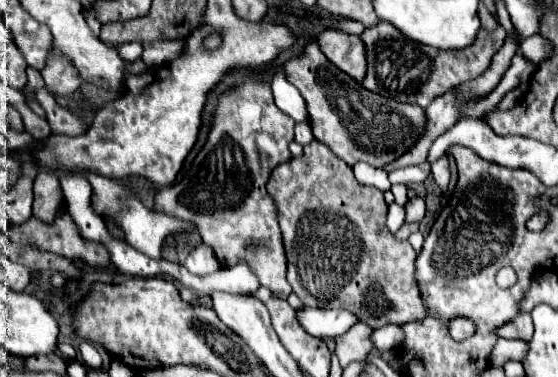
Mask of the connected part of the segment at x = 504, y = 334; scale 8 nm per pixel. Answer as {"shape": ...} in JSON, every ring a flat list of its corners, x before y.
{"shape":[[519,314,511,322,503,324,497,328,499,338,509,338,509,340,525,340,529,342,529,336,533,336,533,322,529,314]]}

